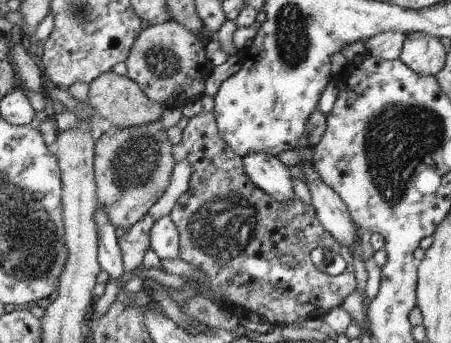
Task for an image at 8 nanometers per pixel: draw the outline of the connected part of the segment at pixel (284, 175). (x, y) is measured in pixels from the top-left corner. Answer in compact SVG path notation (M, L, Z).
M259 150L243 157L243 164L245 173L265 193L282 202L295 197L289 169L277 156Z

